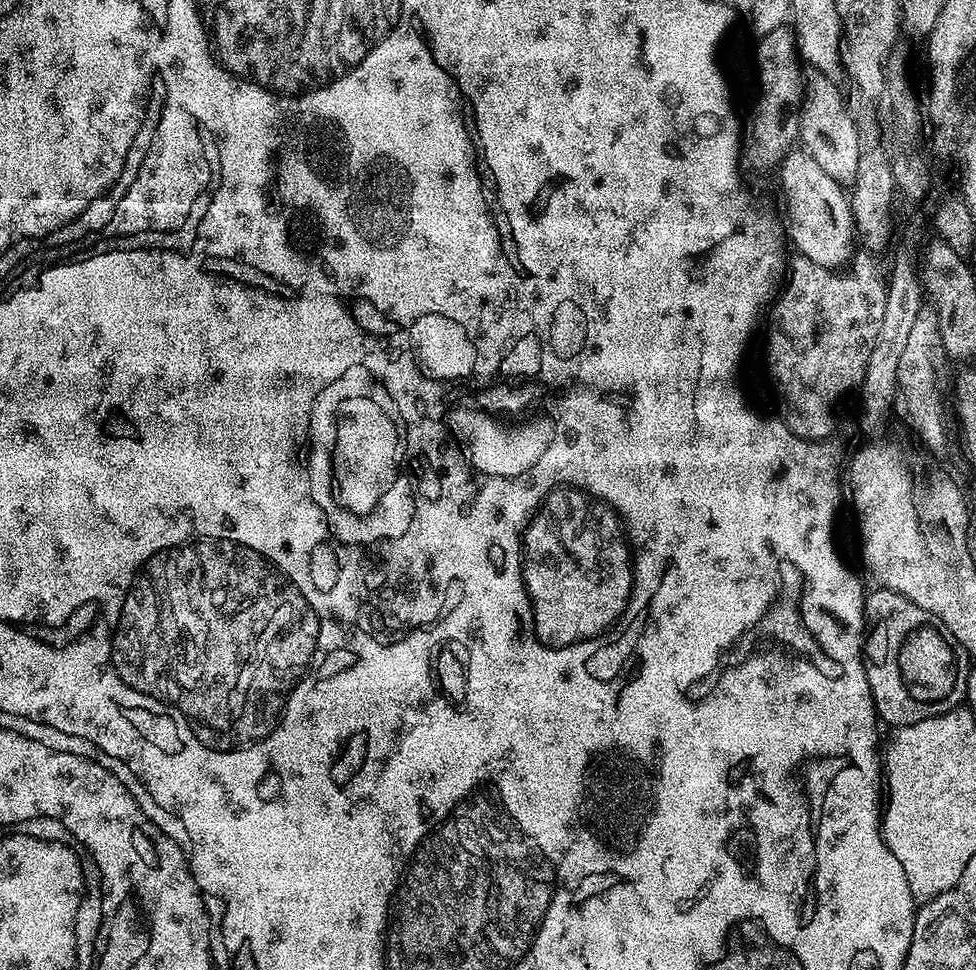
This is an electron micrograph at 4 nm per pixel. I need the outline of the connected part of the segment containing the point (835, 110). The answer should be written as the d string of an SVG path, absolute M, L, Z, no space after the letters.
M809 69L804 77L804 92L797 113L799 143L826 174L840 183L849 183L856 177L860 160L860 135L852 113L848 111L843 91L840 92L832 82L834 80L821 70Z

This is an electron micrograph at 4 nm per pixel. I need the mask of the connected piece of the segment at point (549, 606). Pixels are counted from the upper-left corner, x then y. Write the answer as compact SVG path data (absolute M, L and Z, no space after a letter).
M564 468L556 472L556 480L540 492L540 500L528 508L528 521L535 521L541 516L544 524L540 524L536 529L531 529L532 536L526 535L525 528L516 528L516 568L526 568L531 564L540 564L532 572L536 580L532 580L526 572L516 572L516 576L524 576L520 579L520 588L524 588L524 600L528 600L528 632L532 632L532 640L536 640L536 648L544 648L544 652L568 652L568 648L580 648L580 644L596 644L596 640L608 640L612 632L620 632L624 628L624 620L628 620L628 612L632 612L632 600L636 600L636 568L640 568L640 552L648 552L648 544L636 544L636 536L632 536L632 524L628 524L628 516L620 512L620 504L612 504L604 492L592 492L588 484L576 484L576 480L564 480Z

